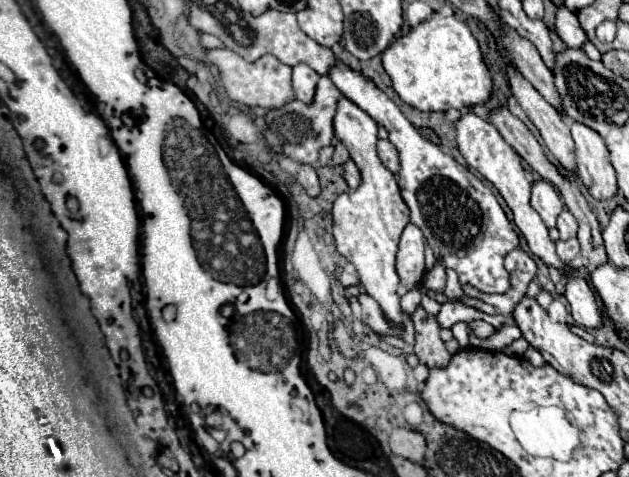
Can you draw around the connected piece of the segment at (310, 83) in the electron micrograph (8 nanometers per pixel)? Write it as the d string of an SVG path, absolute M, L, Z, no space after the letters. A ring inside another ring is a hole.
M304 63L292 67L292 87L294 87L294 93L296 93L296 97L300 101L304 101L304 103L312 101L318 77L320 75L312 67L308 67Z

